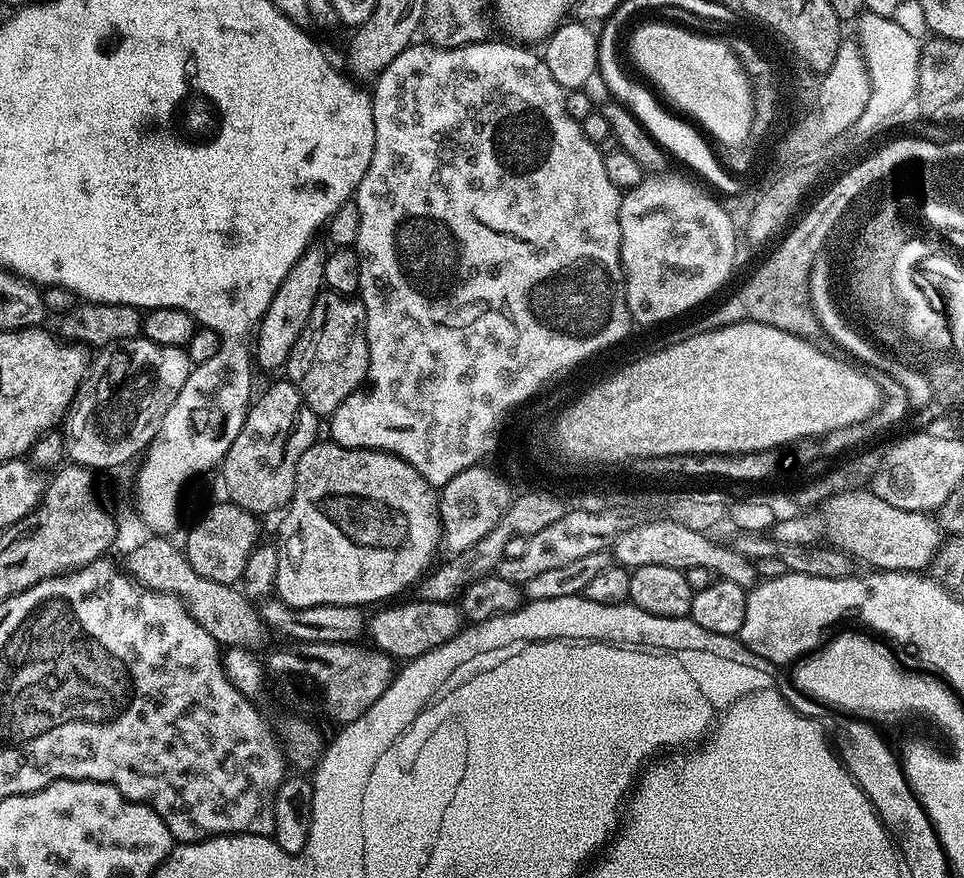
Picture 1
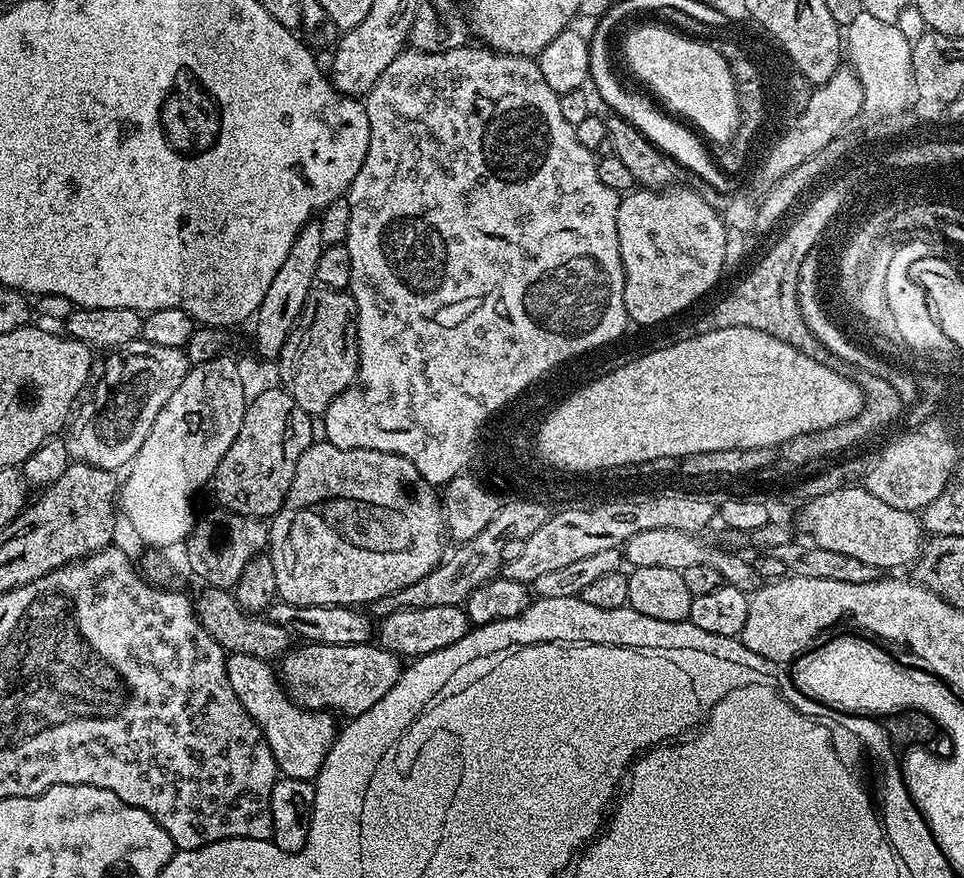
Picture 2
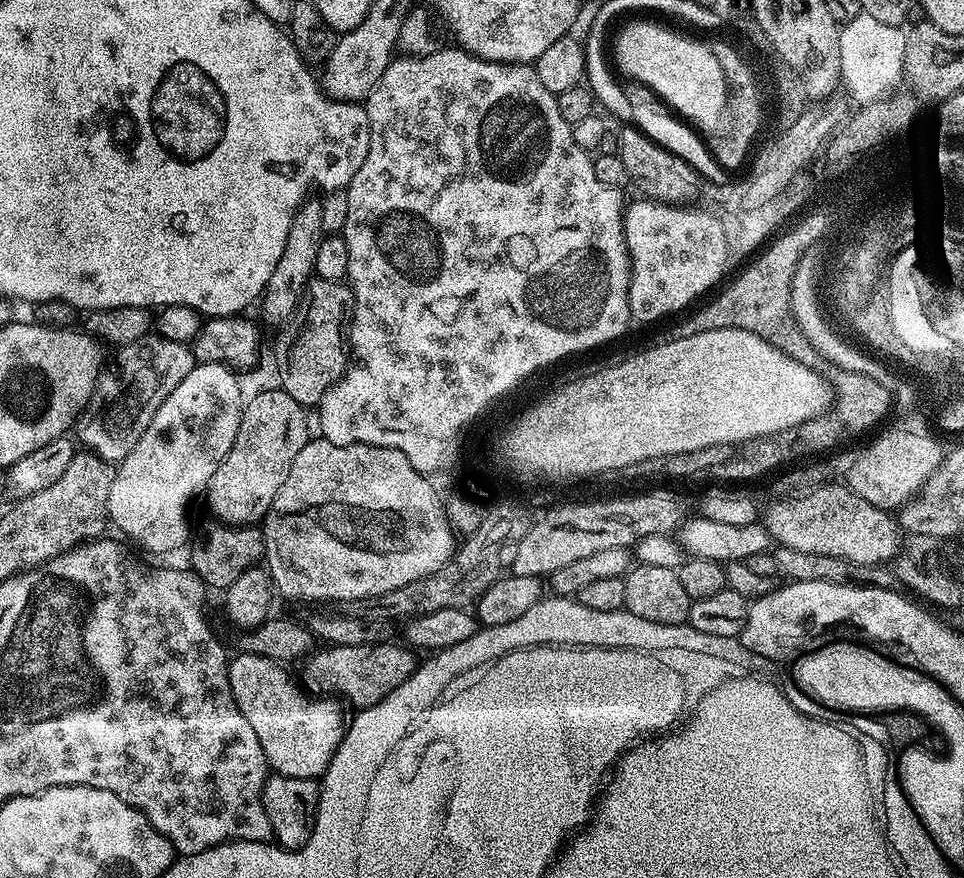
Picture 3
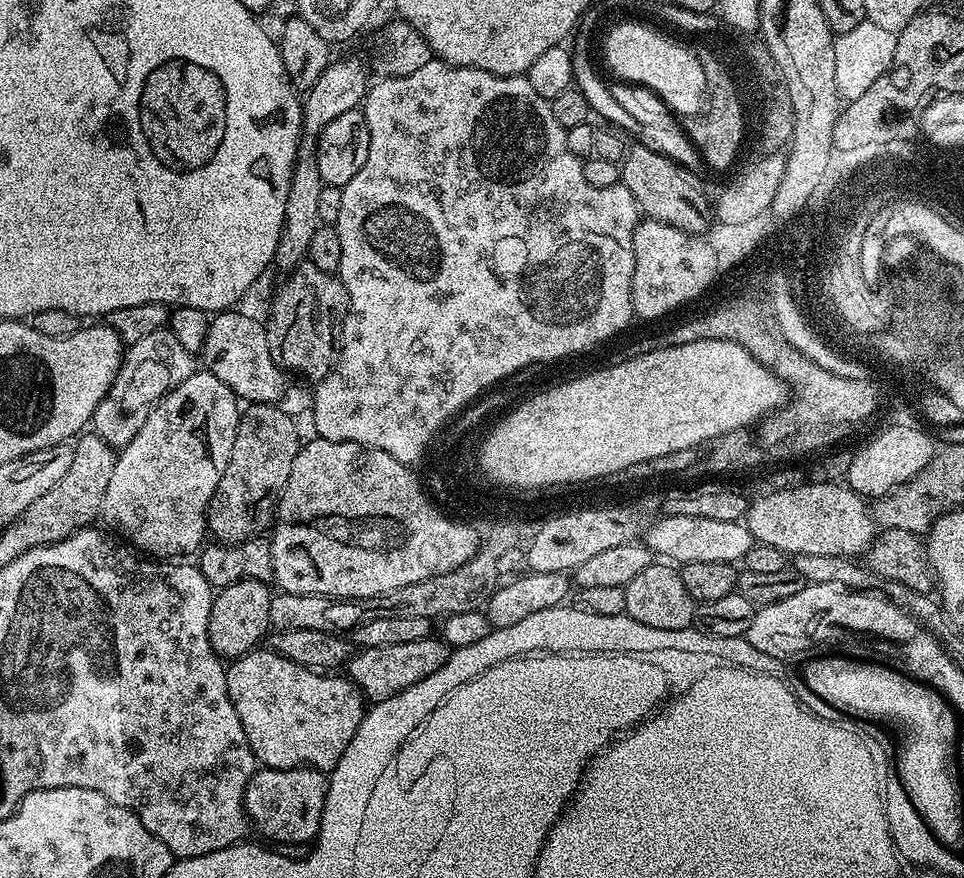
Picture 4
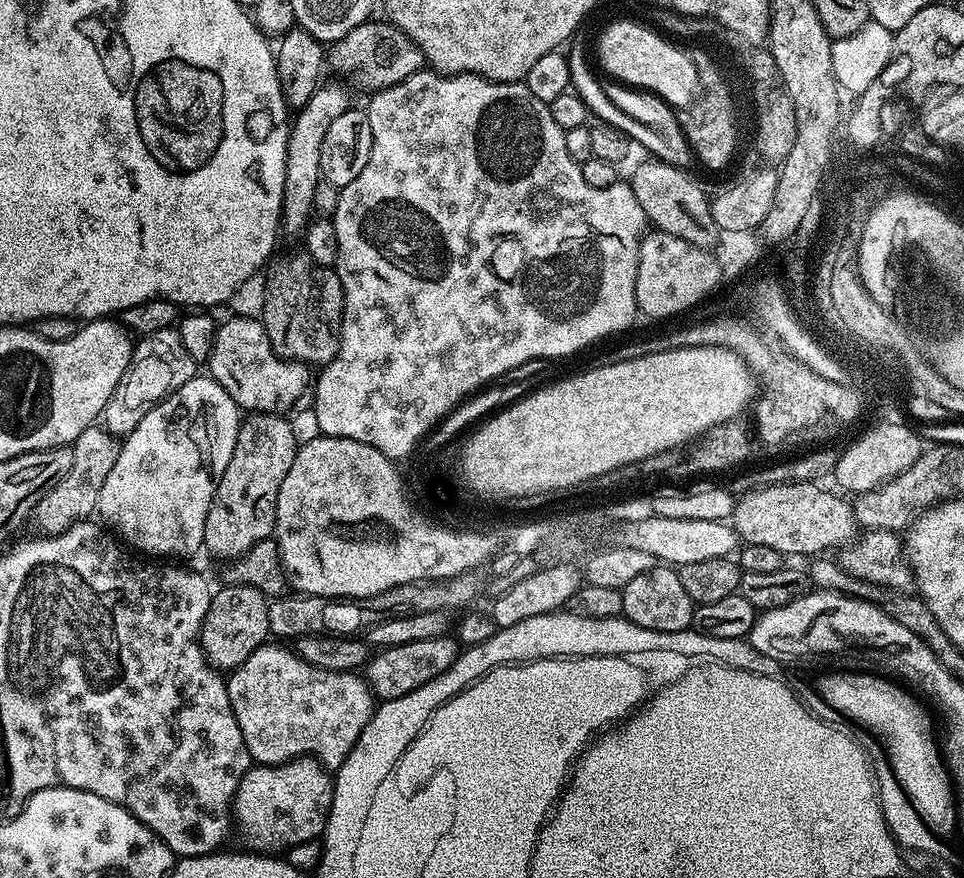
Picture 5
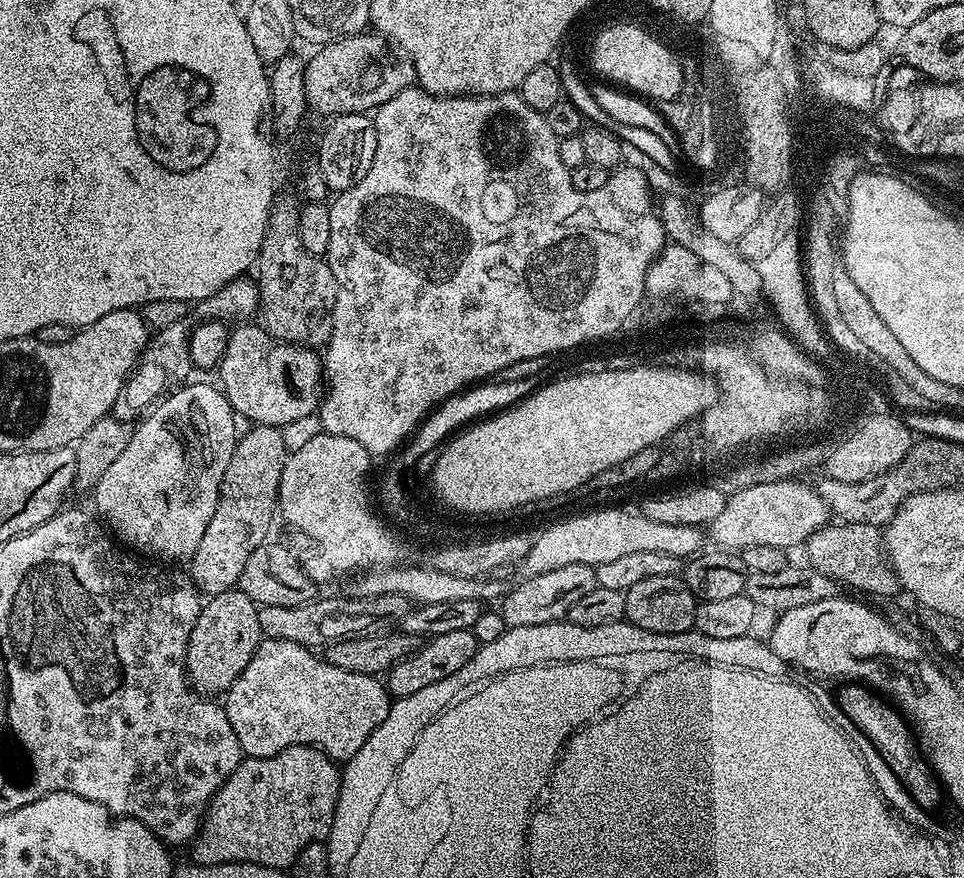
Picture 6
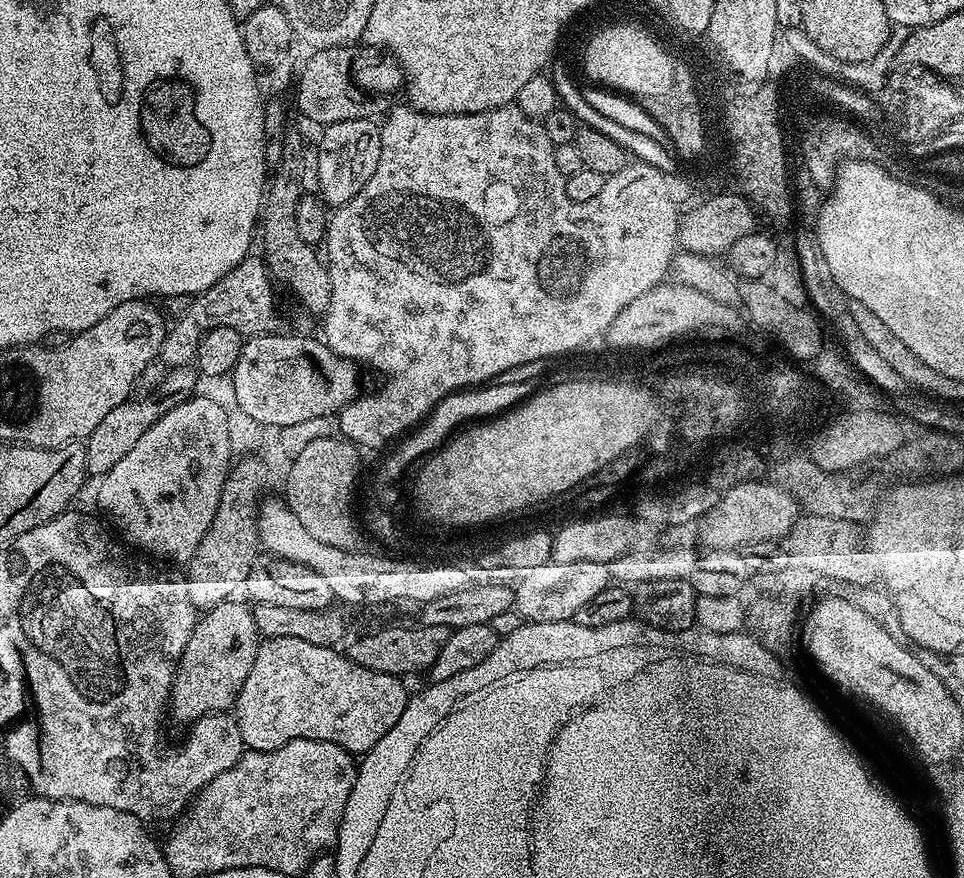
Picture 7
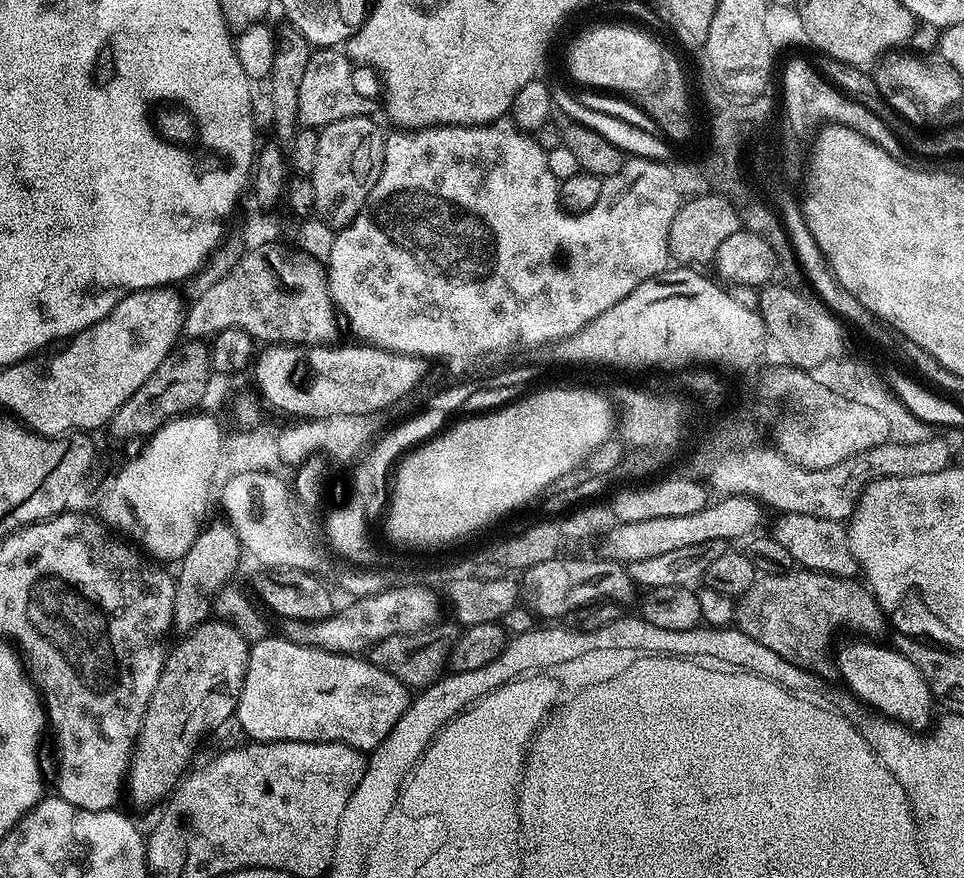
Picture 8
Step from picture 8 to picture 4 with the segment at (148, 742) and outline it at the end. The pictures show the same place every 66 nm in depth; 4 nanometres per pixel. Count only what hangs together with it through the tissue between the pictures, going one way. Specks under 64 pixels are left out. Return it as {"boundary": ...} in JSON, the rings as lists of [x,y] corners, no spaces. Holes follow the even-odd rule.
{"boundary":[[[239,580],[219,589],[213,595],[208,637],[216,655],[221,658],[245,656],[253,651],[260,639],[267,637],[270,632],[271,600],[273,589],[262,580]]]}

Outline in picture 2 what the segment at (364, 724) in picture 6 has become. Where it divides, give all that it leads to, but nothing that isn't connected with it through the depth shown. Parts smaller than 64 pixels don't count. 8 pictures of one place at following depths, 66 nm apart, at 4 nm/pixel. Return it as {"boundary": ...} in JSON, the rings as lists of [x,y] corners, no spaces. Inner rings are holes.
{"boundary":[[[241,652],[231,653],[226,660],[228,666],[228,681],[242,706],[252,715],[252,720],[259,728],[260,733],[268,744],[272,747],[272,753],[276,755],[276,767],[289,780],[311,780],[315,781],[316,775],[320,772],[320,767],[324,765],[326,754],[330,750],[333,740],[338,731],[337,725],[332,725],[333,717],[327,711],[308,712],[307,707],[301,706],[286,691],[277,669],[269,661],[259,660],[250,654]]]}

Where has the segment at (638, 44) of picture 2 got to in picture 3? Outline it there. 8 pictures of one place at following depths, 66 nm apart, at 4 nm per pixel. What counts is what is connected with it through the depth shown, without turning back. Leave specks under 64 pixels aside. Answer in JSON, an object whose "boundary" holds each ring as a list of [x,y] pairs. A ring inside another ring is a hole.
{"boundary":[[[628,24],[620,32],[616,40],[616,60],[620,68],[628,76],[633,76],[640,84],[653,88],[666,103],[673,113],[687,119],[689,116],[697,116],[697,125],[706,129],[715,117],[715,113],[721,110],[721,101],[728,99],[728,86],[724,81],[722,68],[715,57],[711,47],[699,44],[688,36],[679,36],[660,24]]]}

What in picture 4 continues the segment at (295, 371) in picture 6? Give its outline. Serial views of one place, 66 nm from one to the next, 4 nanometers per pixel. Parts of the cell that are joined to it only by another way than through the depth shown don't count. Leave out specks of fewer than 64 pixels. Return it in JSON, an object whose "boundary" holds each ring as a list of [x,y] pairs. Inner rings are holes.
{"boundary":[[[225,310],[211,317],[202,359],[205,360],[207,371],[213,372],[221,382],[232,391],[241,401],[253,404],[276,404],[284,392],[285,369],[278,367],[268,349],[268,330],[259,324],[252,316],[247,316],[240,310]]]}

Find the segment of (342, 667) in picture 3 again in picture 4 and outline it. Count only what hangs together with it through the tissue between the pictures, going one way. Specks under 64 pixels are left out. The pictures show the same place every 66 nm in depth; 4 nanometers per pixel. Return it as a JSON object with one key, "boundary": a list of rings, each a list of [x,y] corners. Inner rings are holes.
{"boundary":[[[440,638],[402,642],[398,646],[381,648],[360,648],[346,665],[346,675],[369,701],[385,700],[414,682],[422,682],[429,674],[434,674],[442,662],[446,662],[450,648]]]}

